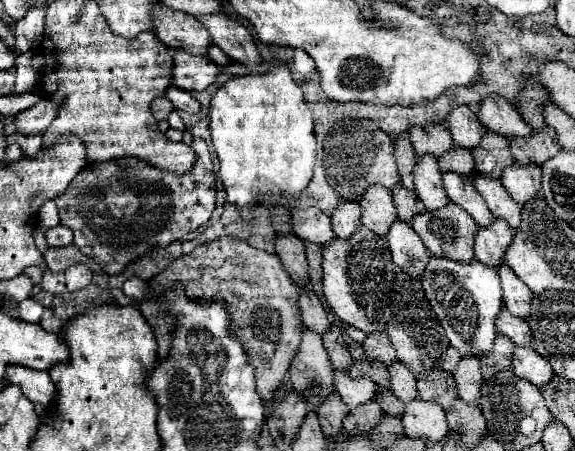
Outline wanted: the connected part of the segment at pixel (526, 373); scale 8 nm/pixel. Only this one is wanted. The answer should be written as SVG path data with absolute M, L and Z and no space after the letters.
M516 348L512 366L518 378L530 380L536 388L544 388L544 384L550 384L554 376L552 366L534 348Z

